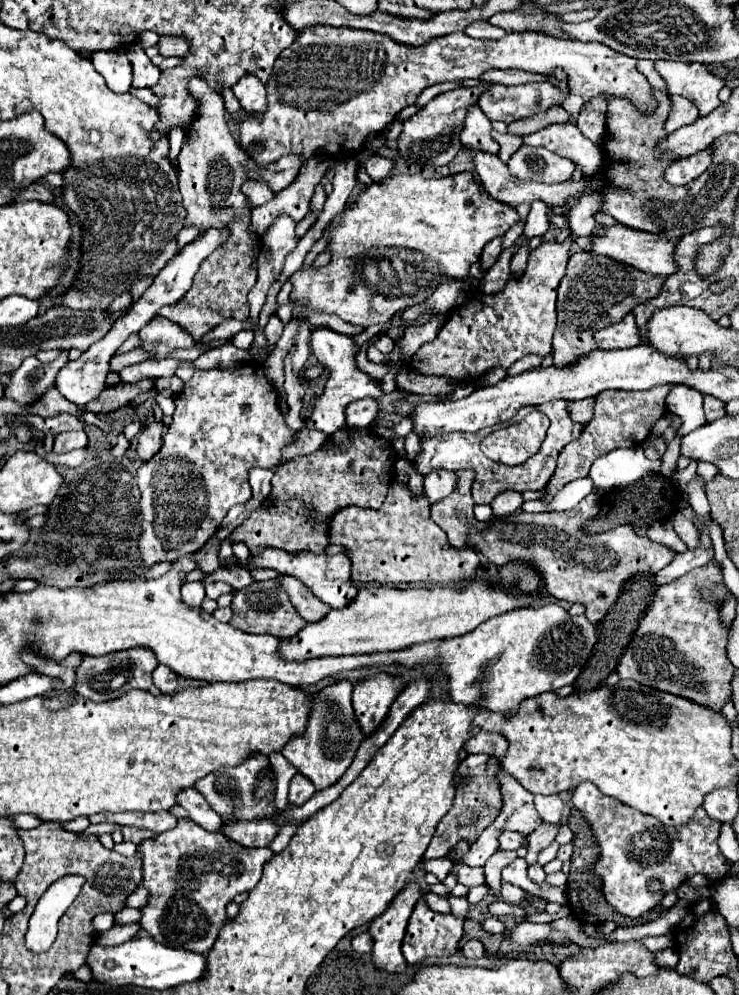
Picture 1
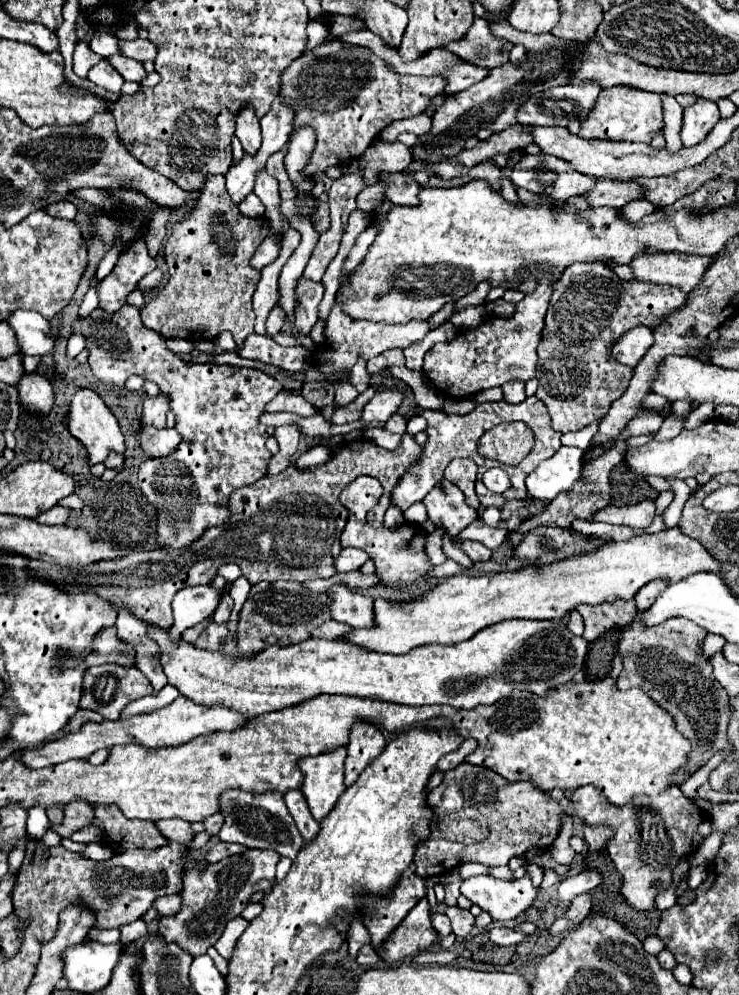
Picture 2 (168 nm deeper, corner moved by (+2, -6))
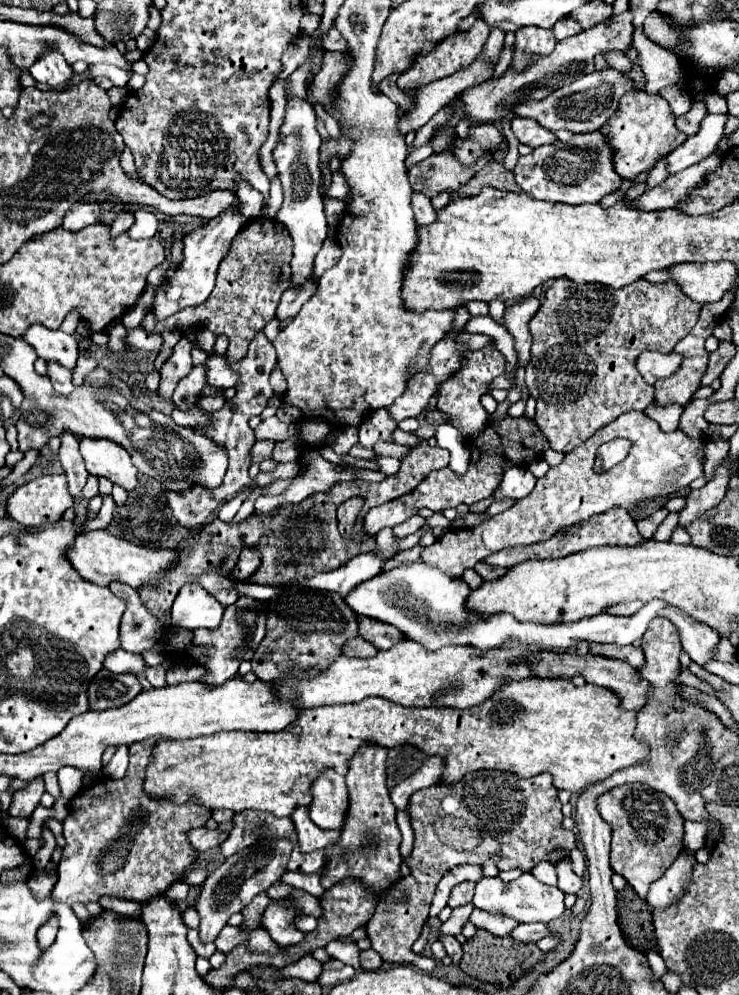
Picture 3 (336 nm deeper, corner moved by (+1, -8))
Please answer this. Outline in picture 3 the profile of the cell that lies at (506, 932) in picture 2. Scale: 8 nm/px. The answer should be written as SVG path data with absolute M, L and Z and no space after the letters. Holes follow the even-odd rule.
M520 923L510 937L514 937L516 941L524 941L524 943L536 943L538 939L550 935L548 925L546 923Z

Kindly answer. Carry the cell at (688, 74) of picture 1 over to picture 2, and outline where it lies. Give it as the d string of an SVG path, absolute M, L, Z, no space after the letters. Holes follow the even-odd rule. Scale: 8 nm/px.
M697 99L695 105L684 109L683 125L681 127L681 141L683 147L693 147L701 143L709 131L719 121L719 109L717 103L707 99Z

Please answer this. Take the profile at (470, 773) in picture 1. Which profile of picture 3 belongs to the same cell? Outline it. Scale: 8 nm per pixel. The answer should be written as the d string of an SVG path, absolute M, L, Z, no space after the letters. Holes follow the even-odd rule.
M474 771L466 773L458 783L438 783L426 789L416 791L410 797L410 819L414 829L414 849L404 859L404 863L410 867L410 875L404 877L404 881L398 881L394 885L398 891L406 893L406 899L398 901L396 897L386 895L378 901L376 913L366 925L368 939L372 941L372 949L380 953L380 957L386 963L407 963L417 968L431 972L436 967L436 961L425 956L418 956L412 951L412 943L418 939L424 921L429 918L429 909L432 903L432 895L436 891L438 881L456 865L474 863L482 865L492 857L492 853L500 853L498 869L522 869L532 871L542 859L550 863L558 863L560 859L566 859L570 851L576 847L576 835L562 827L562 803L558 801L558 791L552 785L550 773L542 773L530 779L520 779L512 773L502 771Z

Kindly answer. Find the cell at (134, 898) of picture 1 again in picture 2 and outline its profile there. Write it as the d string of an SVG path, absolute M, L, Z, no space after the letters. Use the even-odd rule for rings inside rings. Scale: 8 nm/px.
M179 895L161 897L157 899L157 903L153 903L153 907L157 907L161 915L177 915L181 911L181 897Z

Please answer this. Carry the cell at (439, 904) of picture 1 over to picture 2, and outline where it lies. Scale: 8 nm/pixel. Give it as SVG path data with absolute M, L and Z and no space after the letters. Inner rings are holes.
M433 913L431 921L433 921L433 929L437 931L437 935L439 935L439 937L447 937L447 935L451 935L451 933L453 933L453 929L451 929L451 921L449 921L449 917L447 917L447 915Z

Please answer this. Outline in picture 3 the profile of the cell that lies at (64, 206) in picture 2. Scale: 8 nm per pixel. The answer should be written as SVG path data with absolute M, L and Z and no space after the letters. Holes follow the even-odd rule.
M86 203L86 209L84 207L74 207L66 213L62 227L64 229L82 229L86 225L98 223L98 215L100 215L100 211L98 211L96 203Z

